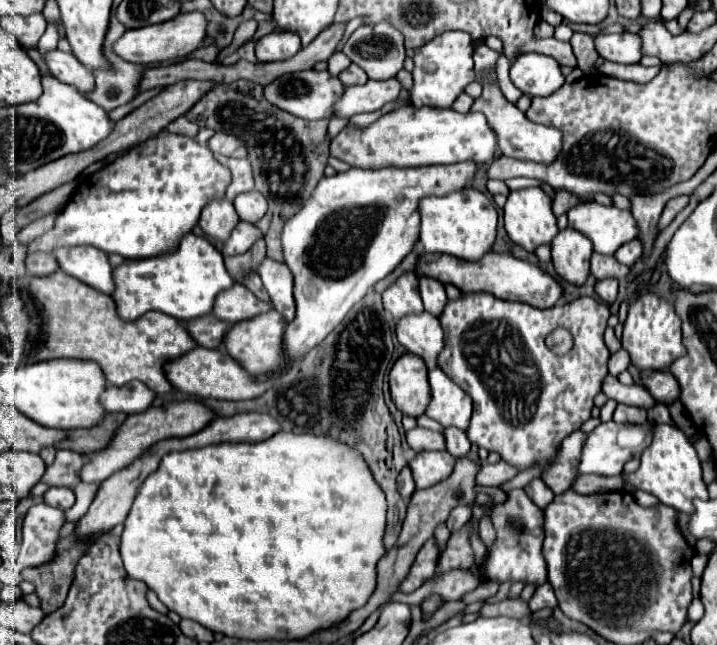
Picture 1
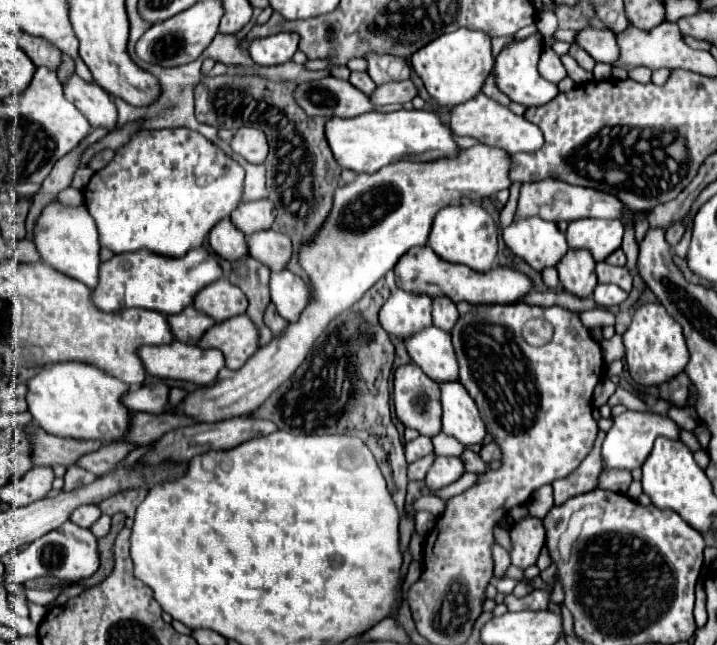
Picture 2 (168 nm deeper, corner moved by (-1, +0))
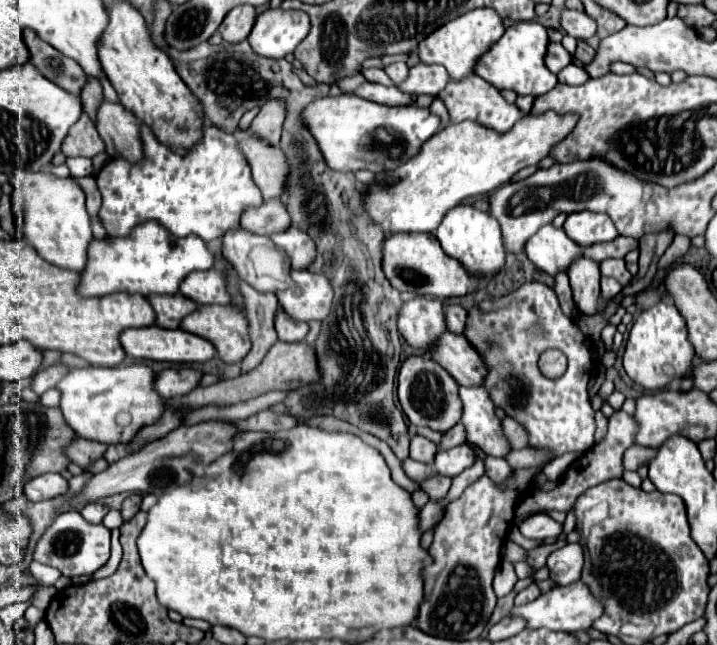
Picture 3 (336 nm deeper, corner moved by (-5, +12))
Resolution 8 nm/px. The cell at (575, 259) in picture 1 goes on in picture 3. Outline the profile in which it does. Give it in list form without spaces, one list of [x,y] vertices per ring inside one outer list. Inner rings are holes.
[[[580,256],[580,260],[574,260],[574,264],[568,268],[568,278],[576,308],[586,316],[598,314],[598,302],[600,302],[598,264],[594,260],[588,260],[586,256]]]

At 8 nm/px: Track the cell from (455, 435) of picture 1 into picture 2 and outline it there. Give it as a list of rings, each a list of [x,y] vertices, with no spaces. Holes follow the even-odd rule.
[[[466,448],[464,452],[462,452],[462,462],[464,462],[464,466],[466,466],[466,470],[468,472],[478,472],[478,474],[484,474],[486,472],[486,464],[480,460],[480,456],[476,454],[476,452],[472,452],[470,448]]]

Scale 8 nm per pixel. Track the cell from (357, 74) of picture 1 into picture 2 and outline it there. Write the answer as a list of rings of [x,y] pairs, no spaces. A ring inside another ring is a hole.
[[[352,72],[350,74],[350,84],[356,86],[364,94],[370,94],[376,88],[376,84],[372,82],[372,78],[366,72]]]

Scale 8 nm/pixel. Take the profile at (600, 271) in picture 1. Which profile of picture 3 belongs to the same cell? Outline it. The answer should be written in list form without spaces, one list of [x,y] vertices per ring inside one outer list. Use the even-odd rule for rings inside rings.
[[[608,258],[608,260],[600,262],[600,272],[602,272],[604,276],[616,278],[622,286],[628,286],[630,280],[632,280],[632,276],[630,276],[630,272],[626,270],[626,264],[624,264],[622,258]]]

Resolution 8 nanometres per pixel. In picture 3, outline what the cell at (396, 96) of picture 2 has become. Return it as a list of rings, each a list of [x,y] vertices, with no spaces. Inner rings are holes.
[[[420,62],[414,68],[410,68],[408,80],[398,88],[408,94],[414,94],[414,96],[420,96],[420,94],[438,96],[442,92],[442,88],[446,88],[448,82],[450,82],[450,74],[446,72],[446,68],[428,66],[428,64]]]

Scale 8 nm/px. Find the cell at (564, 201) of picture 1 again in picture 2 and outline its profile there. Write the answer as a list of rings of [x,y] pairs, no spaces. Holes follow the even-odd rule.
[[[546,178],[542,182],[532,182],[532,184],[522,184],[520,188],[520,200],[518,200],[518,210],[516,216],[542,216],[552,222],[572,222],[578,218],[620,218],[620,214],[626,212],[626,218],[632,220],[632,210],[628,210],[622,202],[614,200],[614,196],[606,196],[604,192],[594,192],[594,188],[578,188],[570,186],[562,180]]]

